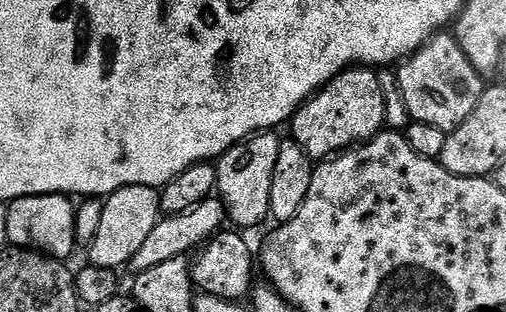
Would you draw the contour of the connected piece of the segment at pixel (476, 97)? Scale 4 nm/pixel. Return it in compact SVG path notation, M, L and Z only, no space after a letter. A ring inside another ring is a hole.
M451 33L434 35L419 51L402 60L397 67L397 78L398 91L410 118L448 133L456 131L461 121L477 109L485 86L484 76L473 69L469 57L465 57L465 49L461 49Z

